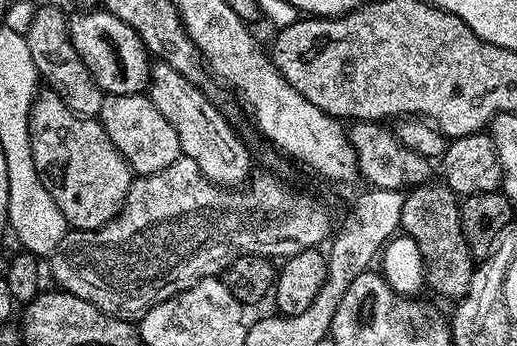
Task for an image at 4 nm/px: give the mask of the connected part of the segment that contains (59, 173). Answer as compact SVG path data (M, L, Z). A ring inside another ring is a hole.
M44 87L37 92L36 102L32 105L30 133L34 167L40 172L45 187L50 195L54 195L54 203L58 203L62 215L72 229L101 229L120 214L120 207L124 204L124 196L128 194L134 174L118 147L110 143L110 135L106 135L99 120L70 111L70 107L66 107L64 100L53 89Z

